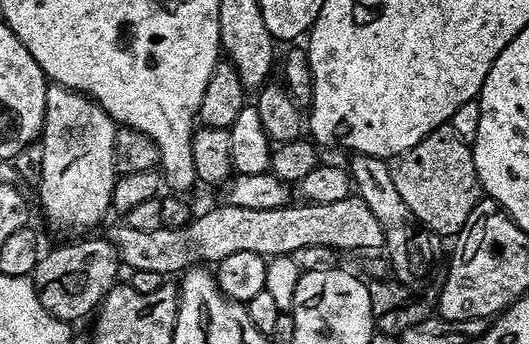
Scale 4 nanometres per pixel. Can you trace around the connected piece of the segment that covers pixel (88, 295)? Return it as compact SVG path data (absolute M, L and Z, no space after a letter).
M109 239L77 240L74 244L51 249L46 256L44 253L32 270L31 279L39 294L39 302L43 302L43 310L60 320L76 322L100 305L118 283L117 271L122 271L122 268L117 247Z

